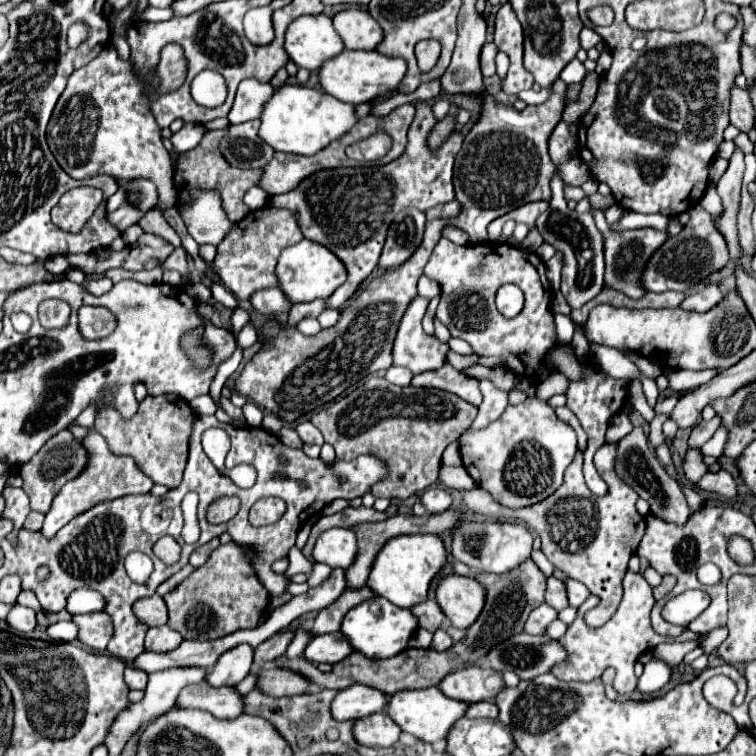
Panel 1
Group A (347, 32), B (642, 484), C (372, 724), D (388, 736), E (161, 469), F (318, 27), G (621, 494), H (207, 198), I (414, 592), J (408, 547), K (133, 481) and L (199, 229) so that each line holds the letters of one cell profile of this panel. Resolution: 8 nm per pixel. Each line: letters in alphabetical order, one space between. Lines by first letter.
A
B
C D
E
F
G
H L
I J
K

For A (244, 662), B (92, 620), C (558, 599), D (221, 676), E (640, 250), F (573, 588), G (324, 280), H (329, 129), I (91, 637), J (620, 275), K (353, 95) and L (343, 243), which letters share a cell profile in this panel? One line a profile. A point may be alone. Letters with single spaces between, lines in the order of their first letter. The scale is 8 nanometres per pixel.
A D
B I
C
E J
F
G
H
K
L

